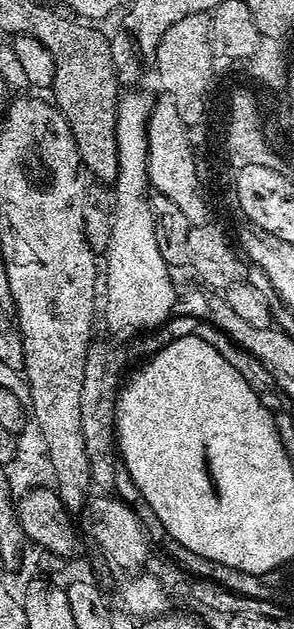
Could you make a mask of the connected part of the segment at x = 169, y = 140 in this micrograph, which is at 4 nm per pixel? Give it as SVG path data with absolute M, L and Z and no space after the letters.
M159 95L154 98L151 115L147 120L147 178L154 192L165 195L181 207L185 219L191 217L203 217L203 196L200 196L198 186L194 181L194 166L191 165L191 153L184 141L184 129L181 124L180 115L177 115L177 103L171 97Z

